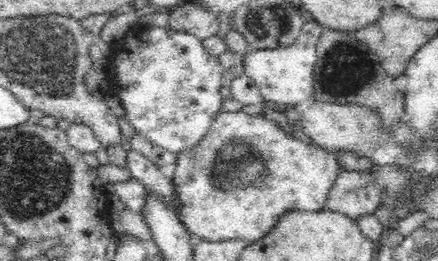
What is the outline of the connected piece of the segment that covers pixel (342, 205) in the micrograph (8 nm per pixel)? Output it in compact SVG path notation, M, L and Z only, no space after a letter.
M344 171L340 174L338 183L330 191L328 209L342 213L351 219L358 220L364 215L375 215L381 201L381 189L375 183L375 178L369 171Z

